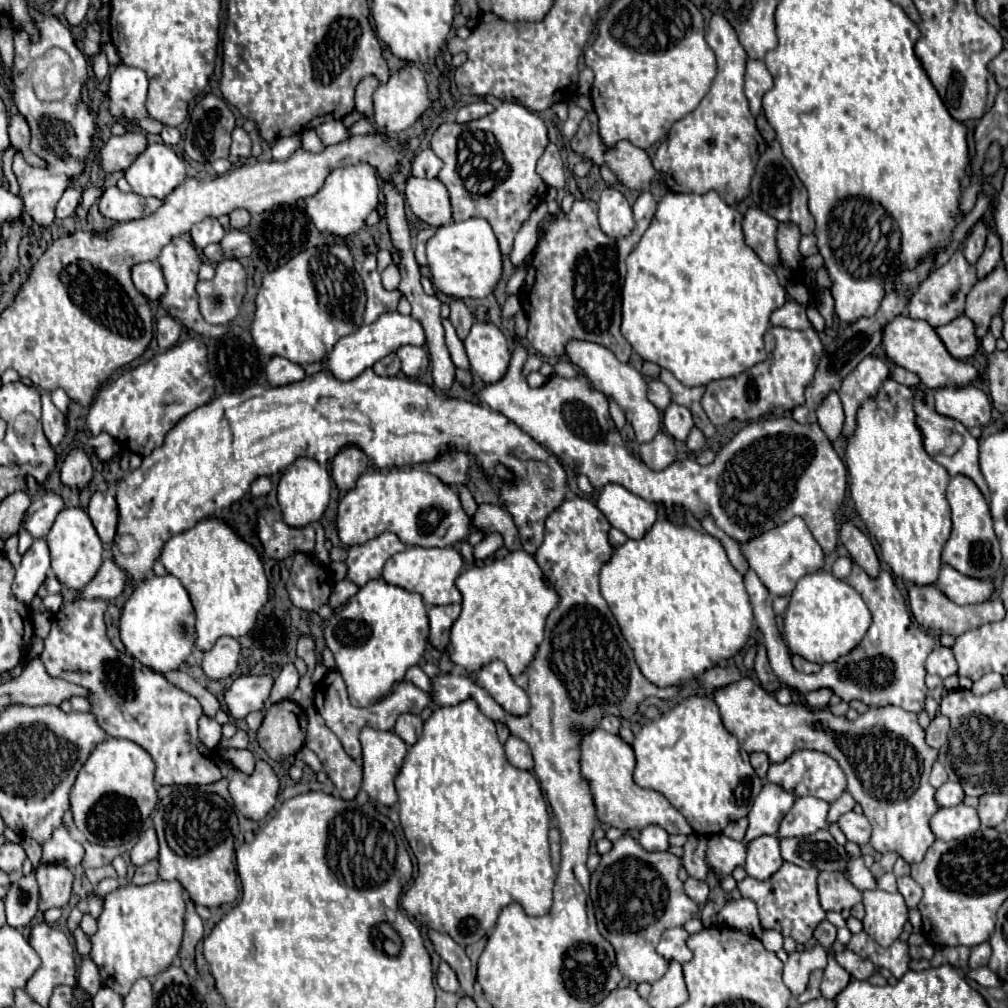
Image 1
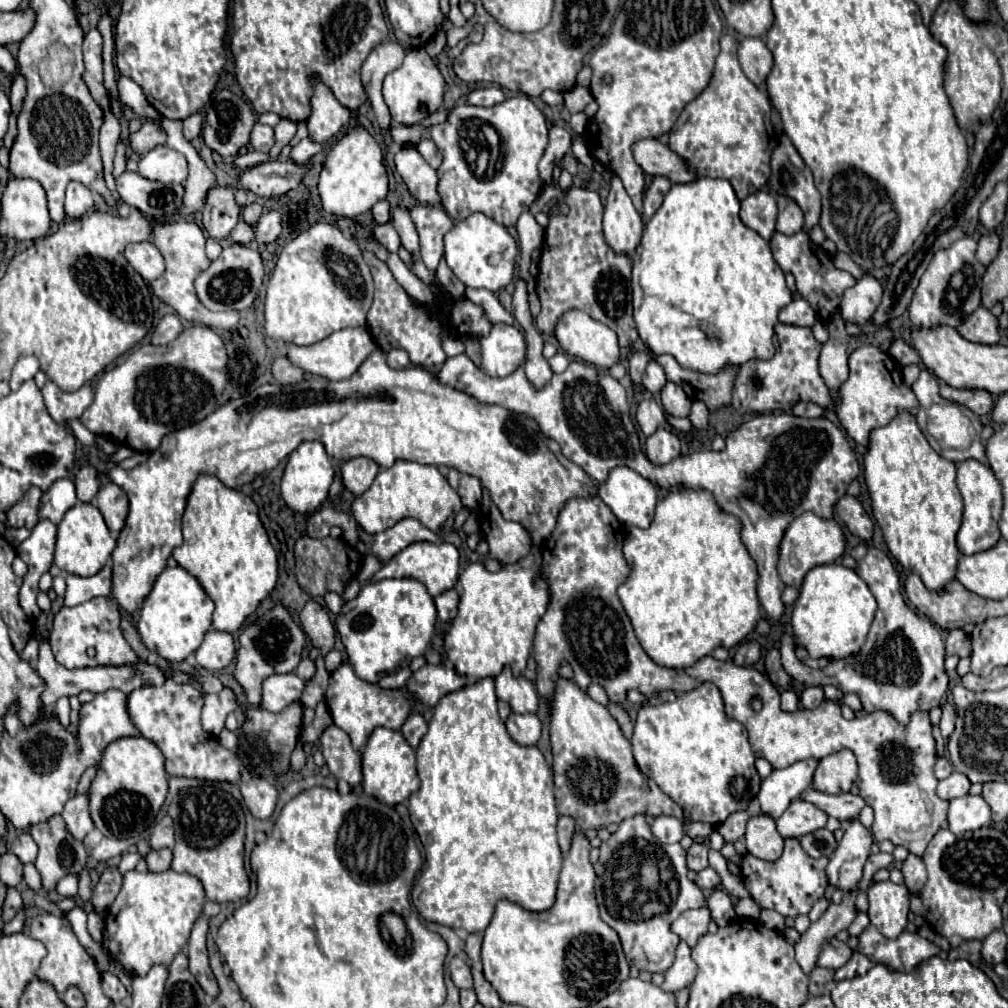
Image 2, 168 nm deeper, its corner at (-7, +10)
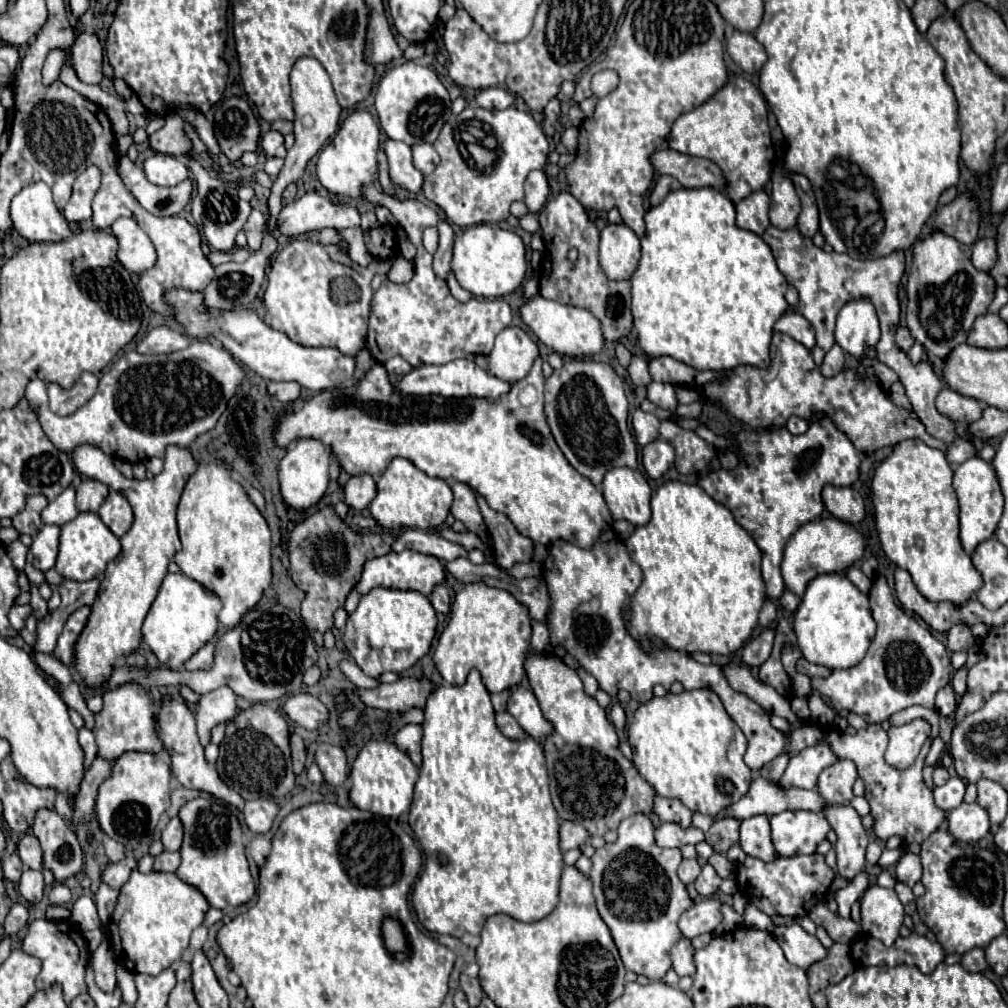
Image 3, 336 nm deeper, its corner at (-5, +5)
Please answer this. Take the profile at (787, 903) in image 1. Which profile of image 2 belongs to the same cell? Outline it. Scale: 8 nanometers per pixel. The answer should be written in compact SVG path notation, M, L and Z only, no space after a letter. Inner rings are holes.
M787 838L785 840L785 850L781 854L779 860L775 862L765 862L759 860L751 854L747 854L743 858L741 864L741 878L745 888L753 894L755 902L761 908L769 908L775 910L783 916L799 916L799 914L809 914L811 906L823 898L825 888L829 884L827 874L825 874L825 866L827 866L829 858L821 856L821 858L811 858L799 844L799 840L795 838Z

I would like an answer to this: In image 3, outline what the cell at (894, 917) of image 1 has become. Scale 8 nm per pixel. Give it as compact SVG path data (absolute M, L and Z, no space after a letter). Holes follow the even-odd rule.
M871 885L861 897L861 927L867 935L883 941L887 947L899 937L903 925L903 905L893 889Z

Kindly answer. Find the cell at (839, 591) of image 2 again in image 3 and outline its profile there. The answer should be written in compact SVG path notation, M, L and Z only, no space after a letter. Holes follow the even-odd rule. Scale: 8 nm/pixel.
M823 573L809 581L801 605L795 611L793 629L797 645L809 663L829 669L847 669L865 657L877 627L867 595L861 593L843 573Z

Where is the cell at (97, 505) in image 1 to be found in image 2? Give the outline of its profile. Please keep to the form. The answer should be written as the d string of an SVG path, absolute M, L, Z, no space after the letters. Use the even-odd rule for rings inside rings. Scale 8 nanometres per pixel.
M113 482L105 484L97 498L95 498L95 506L101 510L107 528L117 536L121 532L121 528L125 526L125 518L129 512L129 500L127 494Z

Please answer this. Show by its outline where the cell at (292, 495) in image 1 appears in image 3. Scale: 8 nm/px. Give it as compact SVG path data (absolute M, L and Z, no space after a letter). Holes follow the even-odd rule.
M317 439L293 441L293 445L287 447L287 453L279 463L279 483L281 483L283 501L297 511L317 505L329 485L329 471L327 471L329 461L331 461L331 453L325 449L321 441Z

